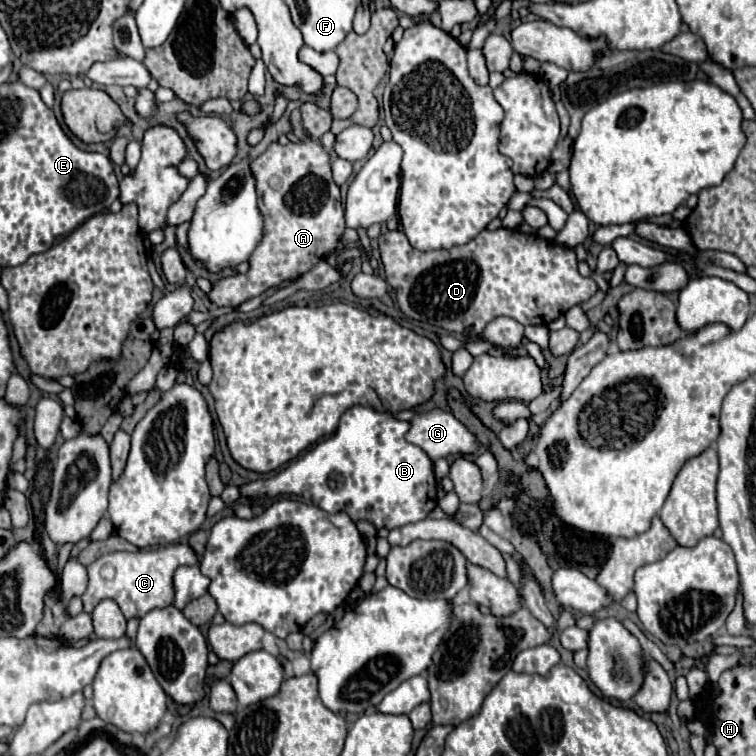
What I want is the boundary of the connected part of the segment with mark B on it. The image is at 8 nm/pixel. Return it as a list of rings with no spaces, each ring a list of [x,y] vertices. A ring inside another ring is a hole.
[[[351,407],[343,413],[333,437],[317,443],[303,457],[287,465],[269,479],[251,481],[239,487],[243,499],[297,495],[311,499],[327,513],[345,513],[353,523],[369,521],[375,529],[403,527],[425,519],[437,505],[437,483],[433,463],[425,451],[405,441],[409,423],[397,421],[391,413],[379,413],[369,407]]]

